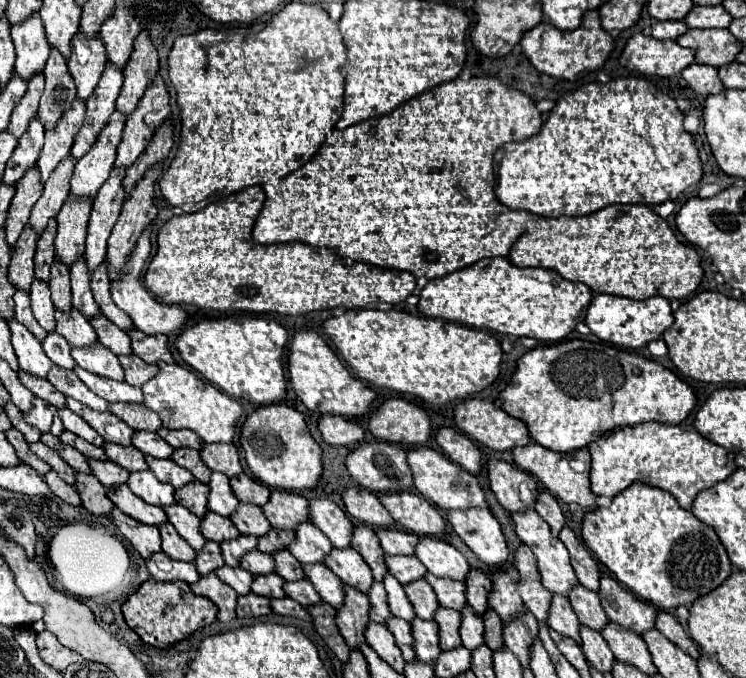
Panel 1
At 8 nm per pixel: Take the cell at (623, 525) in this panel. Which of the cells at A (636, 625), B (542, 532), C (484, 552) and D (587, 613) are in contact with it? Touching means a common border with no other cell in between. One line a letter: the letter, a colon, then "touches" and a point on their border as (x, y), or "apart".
A: touches (634, 593)
B: apart
C: apart
D: apart

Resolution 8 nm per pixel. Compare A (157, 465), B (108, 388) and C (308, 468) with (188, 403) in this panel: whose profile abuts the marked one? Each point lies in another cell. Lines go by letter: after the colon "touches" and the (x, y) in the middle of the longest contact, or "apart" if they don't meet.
A: apart
B: touches (141, 395)
C: touches (240, 423)

